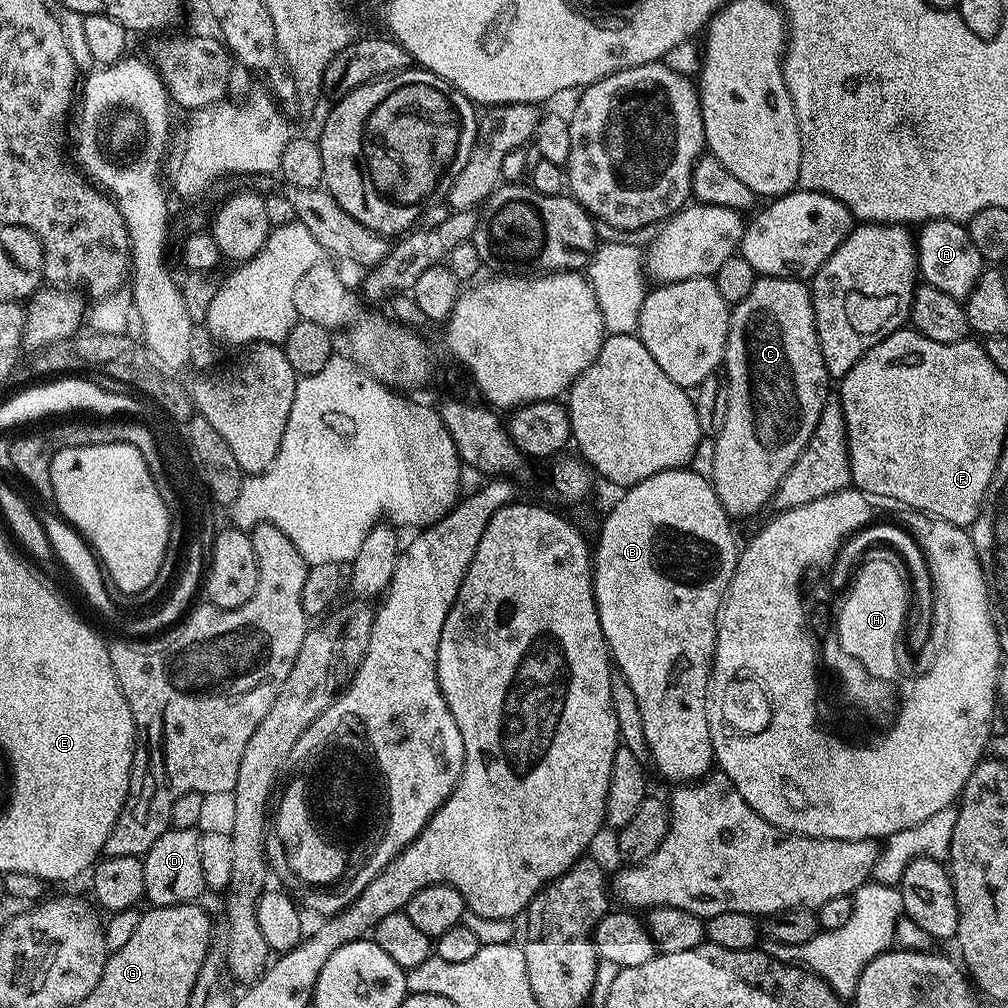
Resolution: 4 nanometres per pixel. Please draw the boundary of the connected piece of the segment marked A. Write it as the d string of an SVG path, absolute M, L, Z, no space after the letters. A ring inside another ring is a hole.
M930 220L919 232L915 237L916 263L923 283L942 290L942 294L950 294L955 300L967 300L986 267L982 254L978 254L978 246L970 242L967 227L958 220Z

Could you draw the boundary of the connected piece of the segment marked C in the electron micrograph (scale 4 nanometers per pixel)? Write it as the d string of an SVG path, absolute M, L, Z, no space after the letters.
M760 276L754 290L731 309L728 345L724 351L723 371L728 378L726 422L714 437L712 448L712 489L718 494L729 517L752 516L776 495L782 478L802 454L822 406L830 398L830 377L816 333L816 319L809 285L787 276Z

